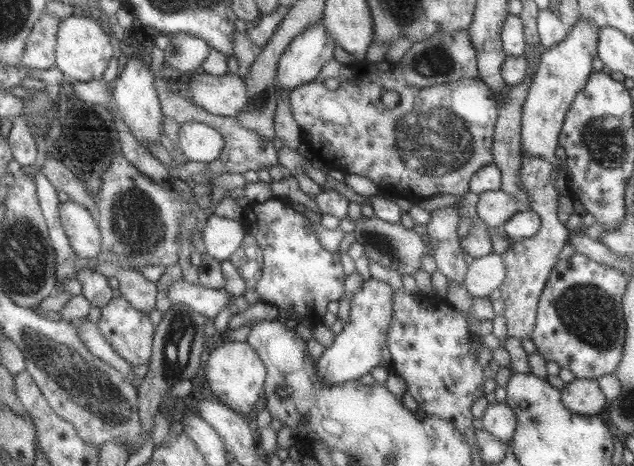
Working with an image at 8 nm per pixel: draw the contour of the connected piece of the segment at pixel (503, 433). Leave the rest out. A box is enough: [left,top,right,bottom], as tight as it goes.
[481,402,517,441]

